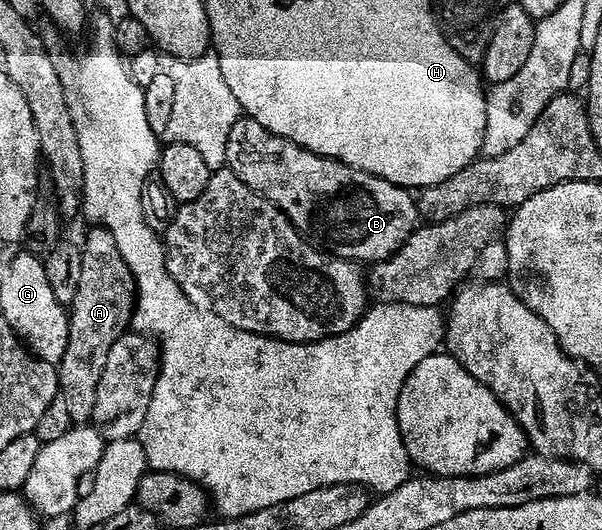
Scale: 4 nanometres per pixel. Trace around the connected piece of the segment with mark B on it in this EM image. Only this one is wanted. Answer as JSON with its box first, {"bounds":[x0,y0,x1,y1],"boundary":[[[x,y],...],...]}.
{"bounds":[226,117,420,265],"boundary":[[[244,117],[236,129],[232,129],[226,161],[229,170],[234,171],[244,185],[251,187],[257,195],[263,195],[269,203],[275,203],[303,237],[321,245],[331,255],[339,255],[341,259],[352,259],[359,265],[382,263],[393,257],[420,226],[418,204],[407,188],[397,187],[380,177],[337,163],[335,159],[325,159],[305,151],[300,145],[264,129],[264,125],[254,119]]]}

